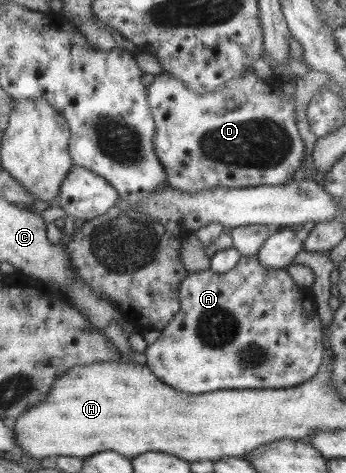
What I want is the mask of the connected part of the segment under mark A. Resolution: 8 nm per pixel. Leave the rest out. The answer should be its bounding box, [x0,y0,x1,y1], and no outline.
[144,255,326,394]

